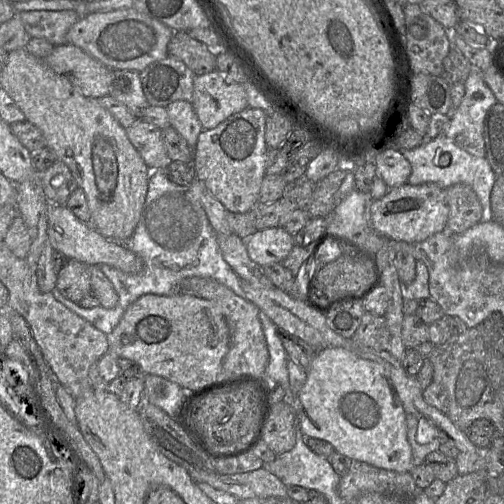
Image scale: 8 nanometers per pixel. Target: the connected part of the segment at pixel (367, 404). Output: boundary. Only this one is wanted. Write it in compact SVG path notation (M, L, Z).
M330 347L317 350L305 370L307 379L298 394L298 419L303 434L326 440L336 452L352 460L399 473L411 471L415 463L407 437L406 412L381 364L361 358L346 348Z

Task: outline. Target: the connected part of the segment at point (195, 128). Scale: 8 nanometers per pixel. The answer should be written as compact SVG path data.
M177 100L170 103L166 110L170 126L177 130L188 145L194 149L203 128L192 104L188 101Z

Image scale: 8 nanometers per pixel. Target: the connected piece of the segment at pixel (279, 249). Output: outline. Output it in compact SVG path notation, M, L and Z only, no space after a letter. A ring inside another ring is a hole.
M283 227L257 230L244 240L249 257L261 266L282 263L294 247L293 236Z

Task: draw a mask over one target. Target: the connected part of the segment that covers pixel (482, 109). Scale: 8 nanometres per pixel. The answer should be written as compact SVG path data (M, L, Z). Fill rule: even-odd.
M473 68L465 83L461 104L450 113L449 126L442 132L469 154L486 157L484 120L489 109L498 101L483 79L483 71Z

